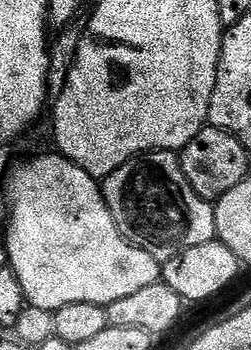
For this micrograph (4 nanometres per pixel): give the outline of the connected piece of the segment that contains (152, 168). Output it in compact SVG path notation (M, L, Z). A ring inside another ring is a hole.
M173 151L145 152L124 162L110 176L101 181L102 197L129 244L152 254L160 262L172 259L192 246L216 239L214 204L200 198L184 178L182 161Z

